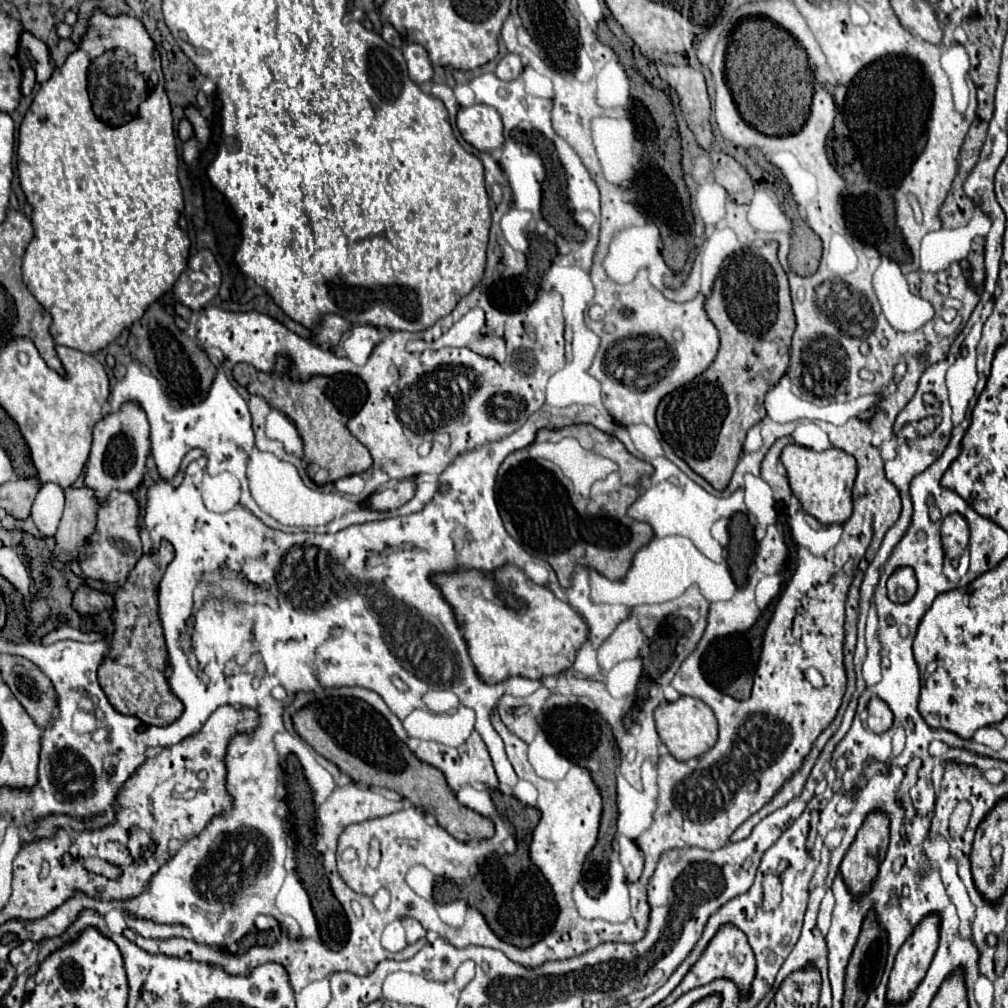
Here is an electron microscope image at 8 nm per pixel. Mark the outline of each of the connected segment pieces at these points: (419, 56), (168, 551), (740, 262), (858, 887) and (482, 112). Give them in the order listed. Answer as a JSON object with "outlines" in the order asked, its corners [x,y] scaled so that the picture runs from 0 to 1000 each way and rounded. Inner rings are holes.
{"outlines":[[[[400,43],[400,55],[402,55],[404,64],[406,64],[408,80],[418,84],[418,82],[424,82],[430,78],[430,66],[426,61],[426,55],[418,45]]],[[[162,537],[160,545],[152,551],[142,551],[134,564],[128,568],[124,580],[114,588],[114,636],[98,662],[98,680],[108,697],[122,709],[138,711],[146,719],[170,719],[182,707],[182,697],[172,689],[166,674],[166,642],[158,614],[158,578],[162,566],[174,553],[170,539]]],[[[765,239],[757,245],[741,245],[719,257],[715,271],[709,279],[707,291],[699,299],[699,309],[707,322],[713,326],[715,344],[709,360],[689,374],[684,382],[668,388],[670,392],[658,394],[652,406],[652,422],[658,436],[668,447],[711,487],[721,485],[729,461],[733,457],[741,428],[755,420],[759,414],[759,390],[763,390],[779,372],[783,364],[783,346],[789,330],[789,311],[783,293],[781,273],[771,257],[771,241]]],[[[864,807],[834,856],[834,870],[846,888],[856,888],[868,876],[872,856],[882,838],[882,813],[878,807]]],[[[485,104],[457,106],[453,112],[453,126],[459,138],[473,150],[489,150],[501,142],[497,116]]]]}

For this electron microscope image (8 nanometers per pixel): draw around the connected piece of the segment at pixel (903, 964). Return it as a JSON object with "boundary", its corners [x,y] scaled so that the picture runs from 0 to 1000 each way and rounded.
{"boundary":[[[920,910],[912,916],[906,928],[892,941],[882,977],[880,977],[880,995],[900,995],[904,983],[912,979],[924,951],[928,947],[932,934],[932,912]]]}

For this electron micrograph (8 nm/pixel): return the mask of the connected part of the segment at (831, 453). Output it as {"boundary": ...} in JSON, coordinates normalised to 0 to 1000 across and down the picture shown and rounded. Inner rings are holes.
{"boundary":[[[781,441],[775,449],[775,457],[781,465],[781,473],[787,485],[787,491],[795,497],[799,509],[807,511],[816,521],[838,519],[846,509],[846,481],[850,475],[850,459],[846,451],[840,451],[836,445],[807,447],[795,441]]]}

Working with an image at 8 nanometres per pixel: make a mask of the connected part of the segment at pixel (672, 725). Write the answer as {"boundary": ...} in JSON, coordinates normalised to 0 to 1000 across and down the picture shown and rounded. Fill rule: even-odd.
{"boundary":[[[676,691],[674,695],[658,697],[650,705],[650,717],[656,735],[662,739],[662,743],[672,755],[693,753],[709,739],[709,733],[713,729],[713,717],[709,717],[709,707],[703,699],[689,691]]]}

